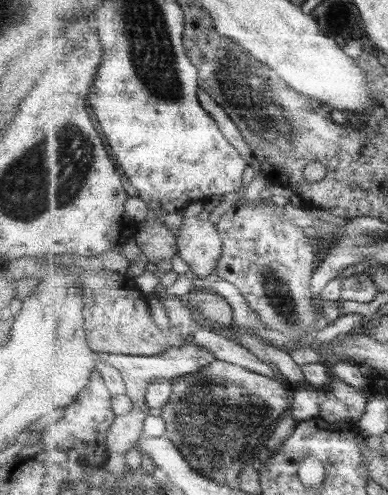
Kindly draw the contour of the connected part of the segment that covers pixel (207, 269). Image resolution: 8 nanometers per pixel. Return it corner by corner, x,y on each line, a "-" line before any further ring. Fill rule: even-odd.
183,216
178,236
179,254
192,269
195,278
206,278
217,272
224,243
216,224
198,216

